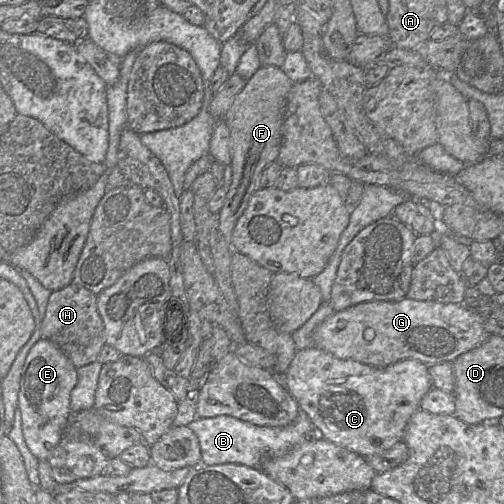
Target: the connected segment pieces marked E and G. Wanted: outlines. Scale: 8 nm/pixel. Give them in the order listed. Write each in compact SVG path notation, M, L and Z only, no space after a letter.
M39 339L24 362L18 397L24 440L39 460L47 460L65 436L72 415L71 392L76 383L77 368L65 353L49 340Z
M405 297L399 301L363 302L345 310L334 312L313 333L314 346L339 359L350 359L384 368L398 361L418 360L428 366L449 362L481 344L489 334L479 315L463 304L436 301L417 301Z

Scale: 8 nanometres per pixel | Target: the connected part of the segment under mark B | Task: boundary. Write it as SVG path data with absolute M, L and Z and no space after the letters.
M301 409L297 419L284 427L258 426L229 415L197 417L188 427L198 437L203 465L233 463L258 469L262 469L266 459L281 457L317 434L310 418Z

